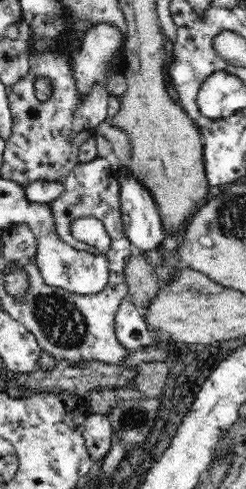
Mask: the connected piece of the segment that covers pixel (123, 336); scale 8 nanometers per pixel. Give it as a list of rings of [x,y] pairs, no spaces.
[[[122,299],[115,315],[116,338],[128,351],[138,351],[157,342],[140,308]]]

